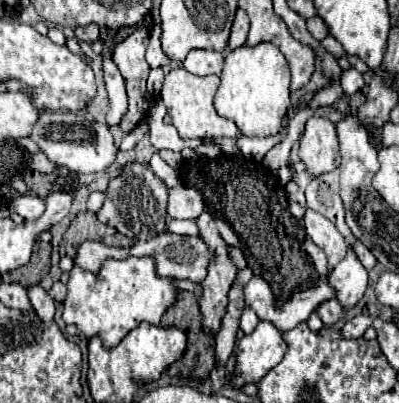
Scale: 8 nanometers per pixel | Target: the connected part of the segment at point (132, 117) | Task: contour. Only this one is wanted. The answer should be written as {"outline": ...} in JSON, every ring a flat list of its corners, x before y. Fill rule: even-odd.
{"outline":[[139,27,125,41,121,41,113,53,113,61,127,81,129,111,121,121,121,129,125,133,133,131,137,123,143,121,149,111,147,87,145,87,145,81,149,75,149,65,145,61,147,43,149,43,149,33,145,27]]}

